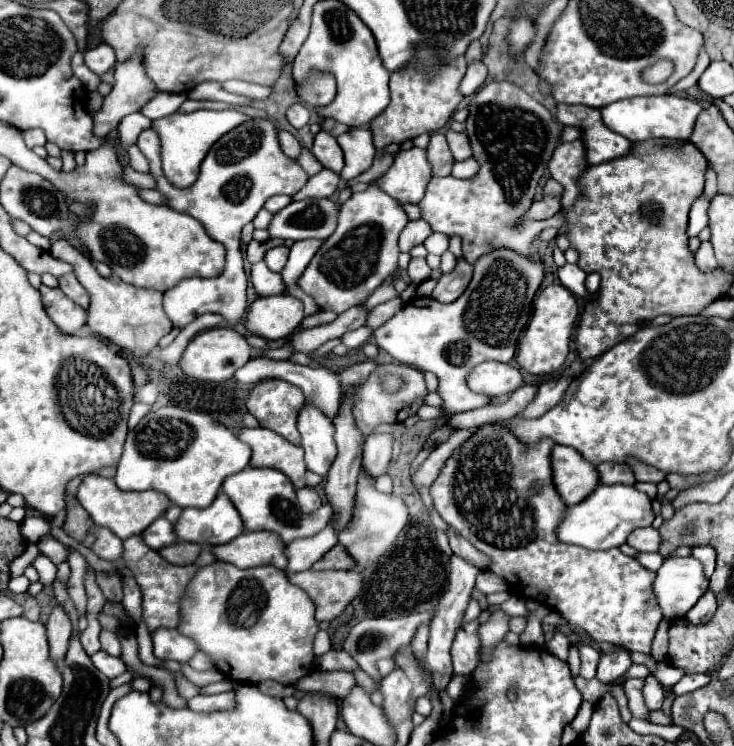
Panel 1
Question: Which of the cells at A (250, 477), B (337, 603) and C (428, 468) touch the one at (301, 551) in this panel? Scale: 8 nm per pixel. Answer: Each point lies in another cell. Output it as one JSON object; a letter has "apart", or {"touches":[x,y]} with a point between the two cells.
{"A":{"touches":[309,537]},"B":{"touches":[298,571]},"C":"apart"}

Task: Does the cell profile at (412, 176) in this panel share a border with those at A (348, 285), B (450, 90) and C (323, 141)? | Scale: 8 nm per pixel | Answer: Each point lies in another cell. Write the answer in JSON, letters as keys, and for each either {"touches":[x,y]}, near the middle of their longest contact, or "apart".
{"A":{"touches":[387,194]},"B":{"touches":[388,169]},"C":"apart"}

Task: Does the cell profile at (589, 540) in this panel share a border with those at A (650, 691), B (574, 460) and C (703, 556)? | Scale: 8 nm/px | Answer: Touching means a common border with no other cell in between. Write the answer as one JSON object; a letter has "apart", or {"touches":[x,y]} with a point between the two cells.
{"A":"apart","B":{"touches":[583,498]},"C":"apart"}

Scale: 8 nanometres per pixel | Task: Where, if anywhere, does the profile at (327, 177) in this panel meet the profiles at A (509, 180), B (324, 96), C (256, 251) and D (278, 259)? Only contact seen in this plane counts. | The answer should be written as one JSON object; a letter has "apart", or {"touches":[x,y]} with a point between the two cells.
{"A":"apart","B":"apart","C":"apart","D":"apart"}

